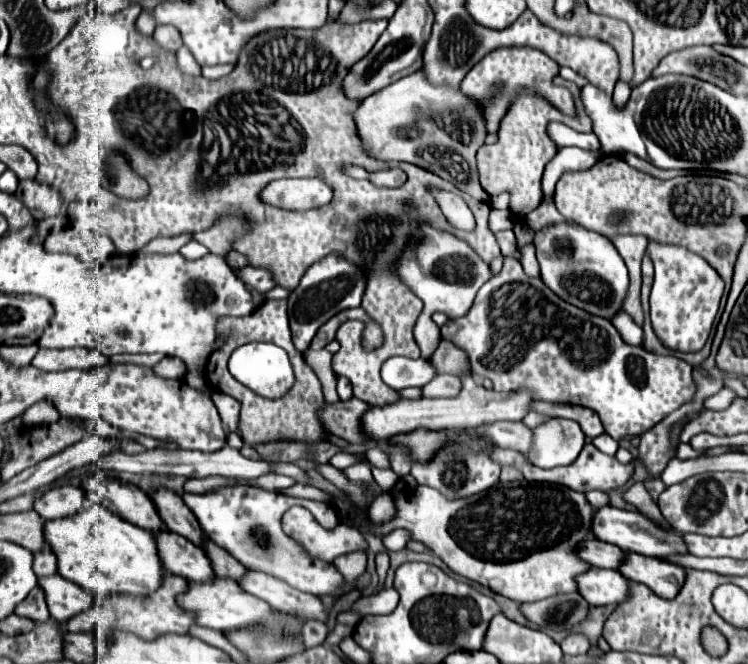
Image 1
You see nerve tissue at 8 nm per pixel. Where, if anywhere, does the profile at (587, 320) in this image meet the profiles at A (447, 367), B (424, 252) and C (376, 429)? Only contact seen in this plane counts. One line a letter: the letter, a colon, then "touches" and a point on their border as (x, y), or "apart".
A: touches (462, 349)
B: touches (473, 300)
C: touches (517, 390)

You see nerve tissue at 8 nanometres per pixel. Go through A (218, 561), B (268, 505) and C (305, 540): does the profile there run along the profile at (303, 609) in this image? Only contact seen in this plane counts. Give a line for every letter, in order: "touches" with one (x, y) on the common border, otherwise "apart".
A: touches (241, 575)
B: touches (284, 581)
C: apart

